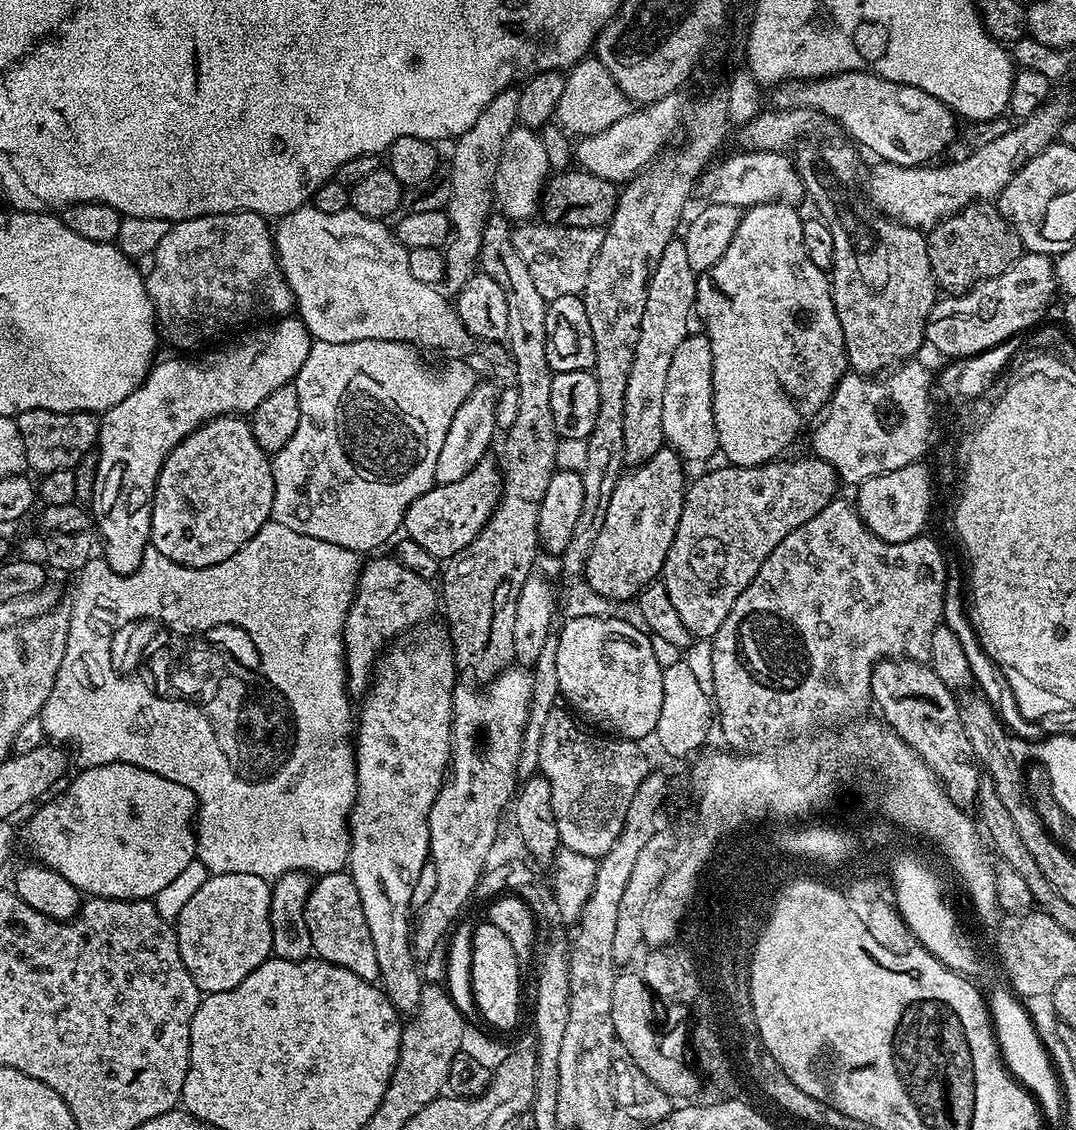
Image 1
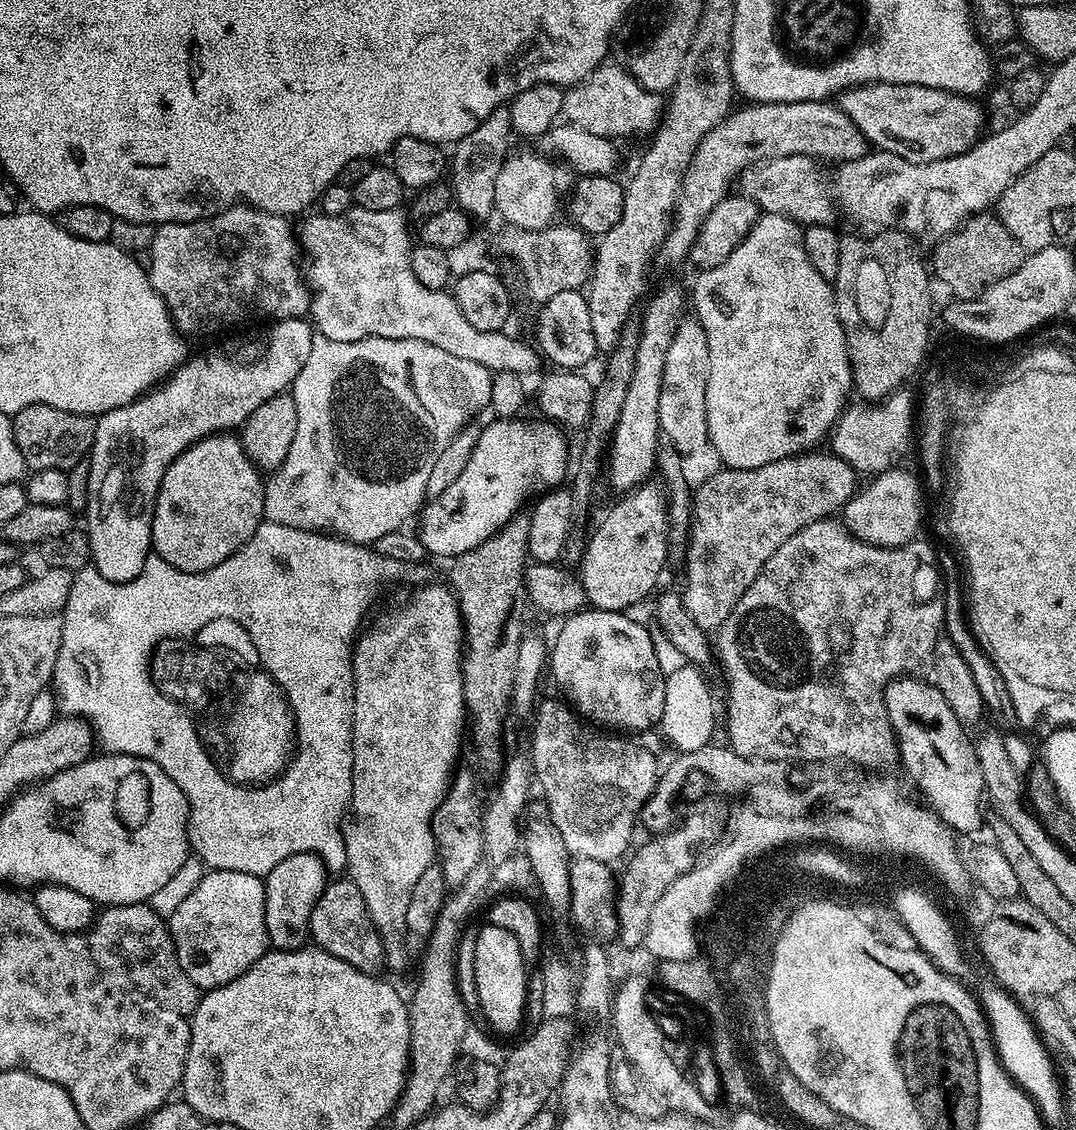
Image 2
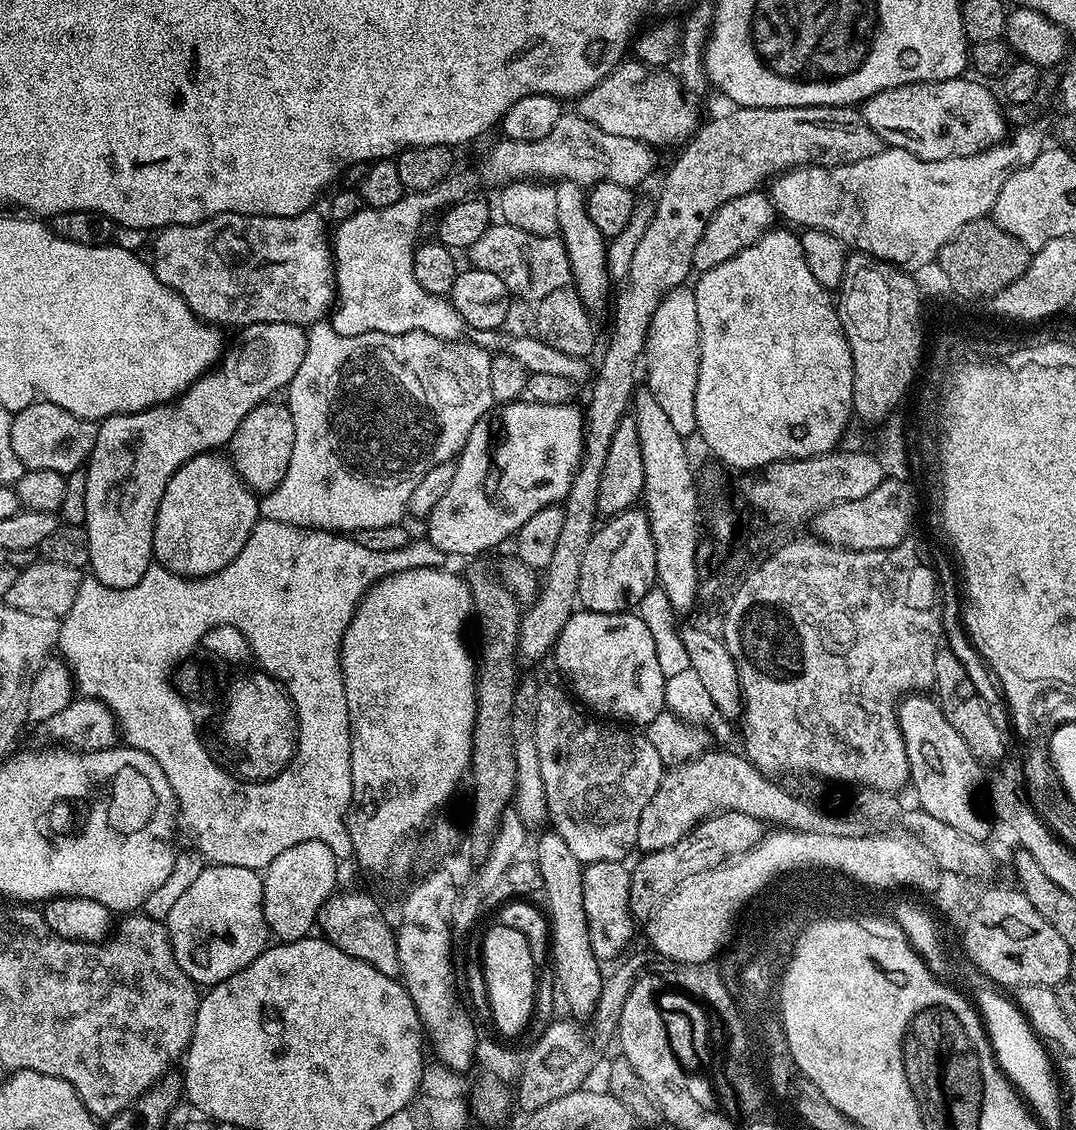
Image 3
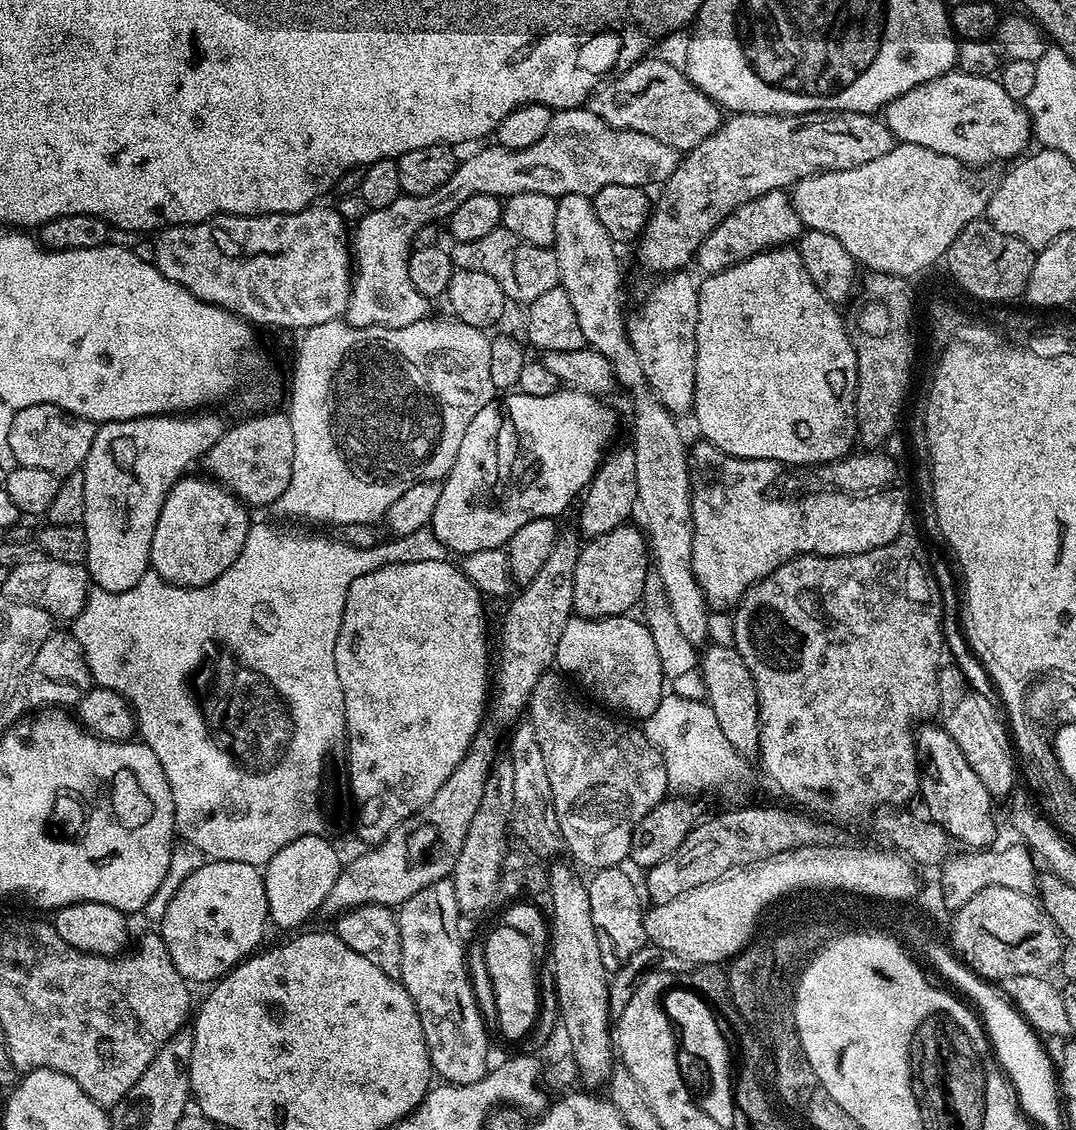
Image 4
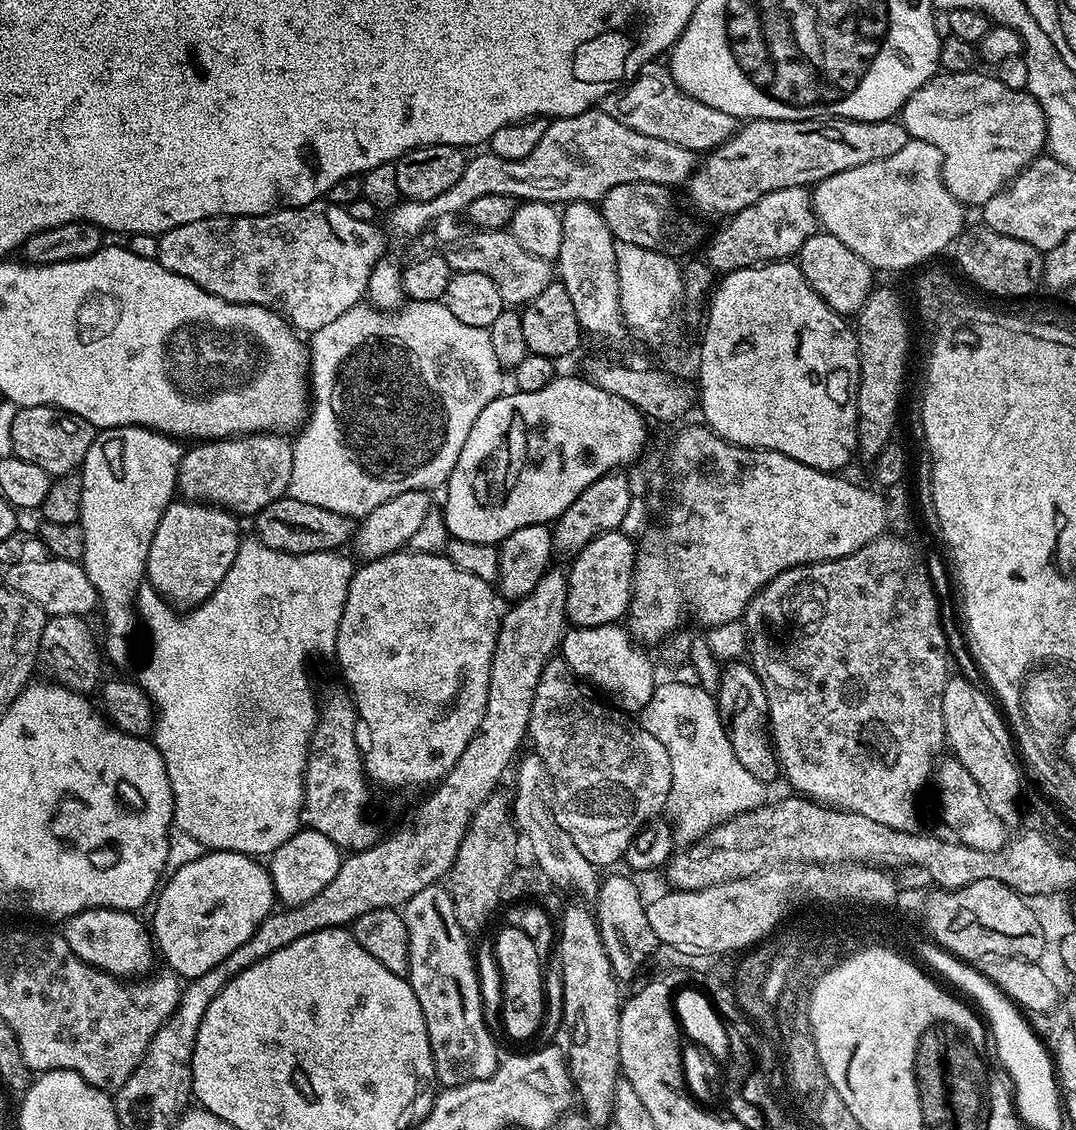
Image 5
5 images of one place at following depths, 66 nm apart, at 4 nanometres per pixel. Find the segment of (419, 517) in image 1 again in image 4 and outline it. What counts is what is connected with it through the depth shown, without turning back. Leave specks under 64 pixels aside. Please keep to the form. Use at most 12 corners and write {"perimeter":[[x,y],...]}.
{"perimeter":[[516,390],[474,414],[430,525],[504,548],[583,493],[603,399]]}

